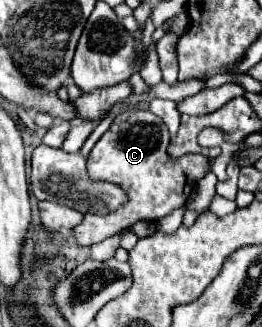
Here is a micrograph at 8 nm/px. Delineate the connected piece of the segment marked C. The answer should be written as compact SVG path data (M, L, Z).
M126 111L126 113L118 115L114 119L114 123L110 125L110 129L98 139L98 143L90 151L90 155L88 155L88 175L92 179L108 179L110 183L122 187L122 191L126 191L128 201L122 207L118 207L118 211L110 211L110 215L86 213L82 223L78 227L74 227L74 231L72 231L76 245L100 243L100 241L116 235L118 231L136 225L138 221L160 221L162 217L170 215L174 209L184 207L184 203L190 195L188 189L192 189L194 183L198 179L202 179L206 173L208 173L208 157L204 157L204 155L182 155L178 159L168 157L168 127L154 113Z

